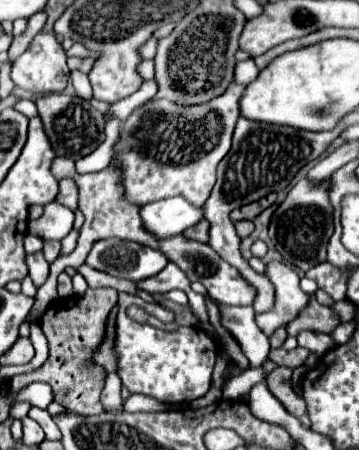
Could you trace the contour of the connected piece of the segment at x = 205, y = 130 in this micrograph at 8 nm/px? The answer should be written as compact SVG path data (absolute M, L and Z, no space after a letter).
M230 85L222 97L206 105L182 107L172 101L152 101L122 123L116 151L122 151L124 189L128 201L146 205L158 199L182 195L194 205L204 205L214 181L216 165L230 151L232 131L240 117L240 97L246 85Z

